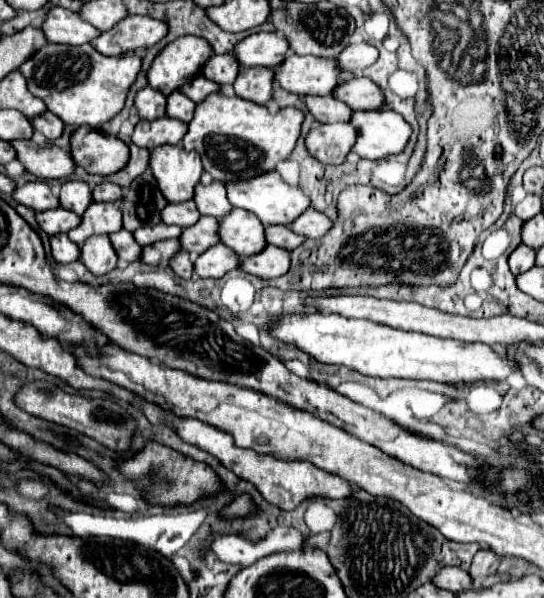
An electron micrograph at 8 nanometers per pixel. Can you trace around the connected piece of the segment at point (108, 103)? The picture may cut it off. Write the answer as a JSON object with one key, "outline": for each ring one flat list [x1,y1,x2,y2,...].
{"outline":[[47,43,35,51,19,71,27,79,31,95,39,97,51,113,67,125,87,125,99,129,105,121,115,117,125,95,141,69,141,57,135,53,121,53,119,57,103,57,89,43,85,45,59,45]]}

